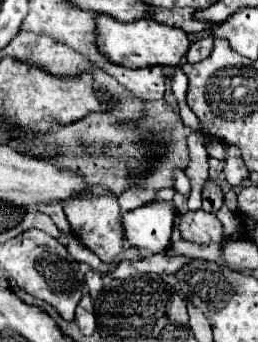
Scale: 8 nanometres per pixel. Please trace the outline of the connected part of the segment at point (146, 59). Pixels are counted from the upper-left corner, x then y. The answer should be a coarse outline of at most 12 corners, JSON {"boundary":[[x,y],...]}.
{"boundary":[[97,16],[95,44],[117,66],[177,66],[187,34],[149,18]]}

